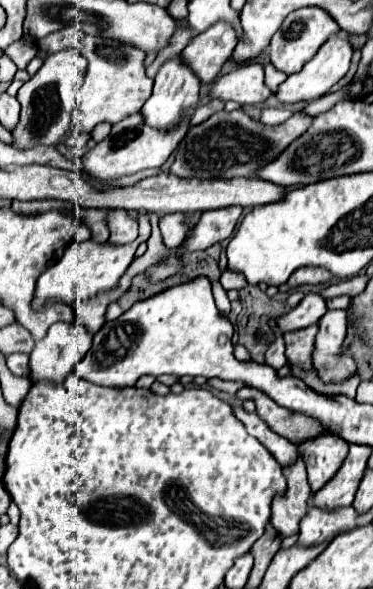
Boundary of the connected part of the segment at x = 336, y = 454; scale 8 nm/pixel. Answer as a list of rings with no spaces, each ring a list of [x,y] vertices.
[[[323,435],[317,441],[307,441],[307,445],[299,445],[305,453],[307,473],[311,495],[317,493],[331,477],[339,471],[339,465],[347,457],[347,441],[339,435]]]

